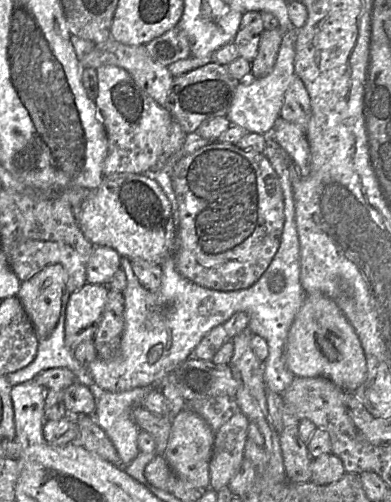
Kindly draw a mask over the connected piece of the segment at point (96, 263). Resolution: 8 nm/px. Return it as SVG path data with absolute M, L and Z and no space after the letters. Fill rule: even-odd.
M94 246L86 266L88 284L107 285L121 268L121 256L114 249Z

